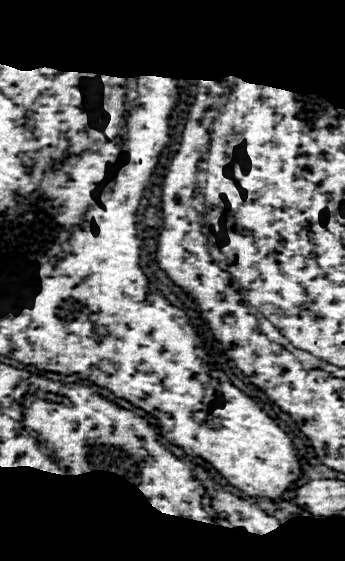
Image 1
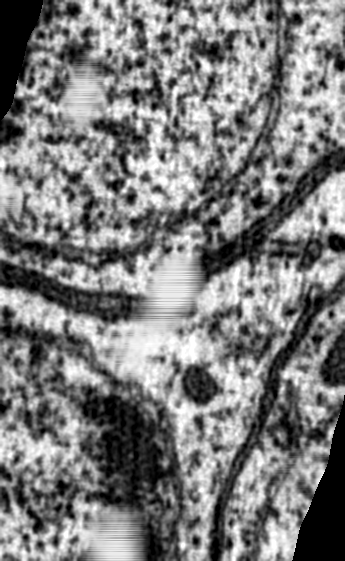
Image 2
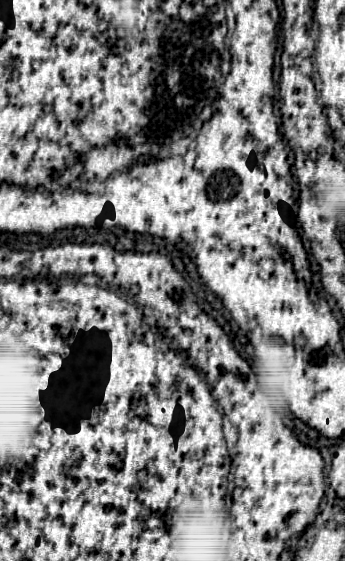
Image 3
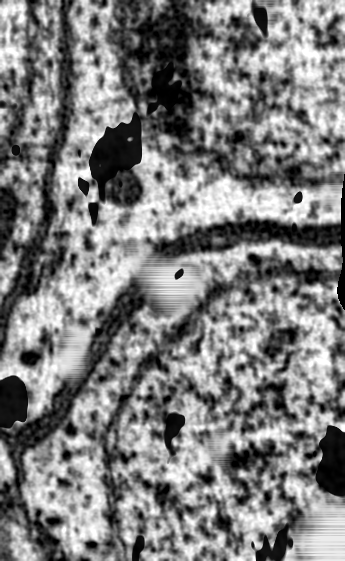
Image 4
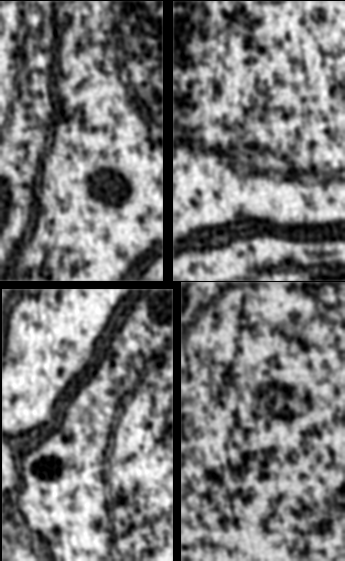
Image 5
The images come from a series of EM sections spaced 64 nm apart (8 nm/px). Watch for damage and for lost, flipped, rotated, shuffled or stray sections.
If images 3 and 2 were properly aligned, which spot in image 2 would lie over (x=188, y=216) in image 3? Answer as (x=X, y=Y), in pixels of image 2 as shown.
(x=173, y=347)

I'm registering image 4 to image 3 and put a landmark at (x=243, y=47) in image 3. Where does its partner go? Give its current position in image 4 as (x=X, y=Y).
(x=101, y=47)

